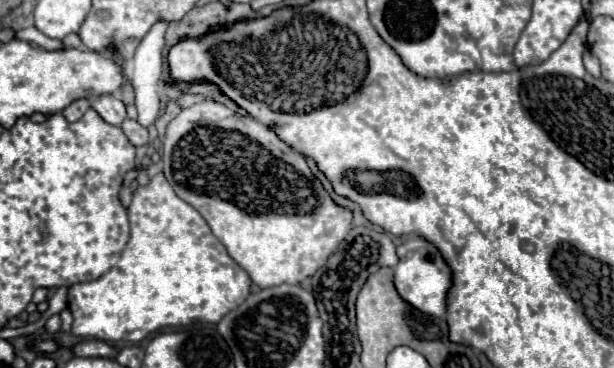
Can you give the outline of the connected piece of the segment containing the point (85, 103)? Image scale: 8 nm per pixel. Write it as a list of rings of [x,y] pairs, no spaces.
[[[80,98],[80,100],[74,100],[68,108],[64,108],[64,118],[68,120],[68,122],[76,122],[76,120],[80,120],[82,116],[84,116],[84,112],[90,108],[90,100],[88,98]]]

